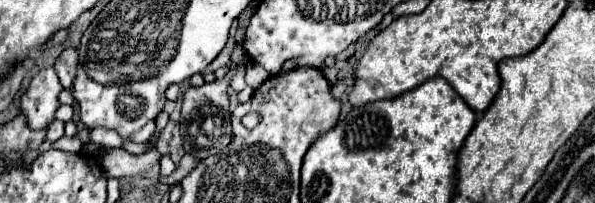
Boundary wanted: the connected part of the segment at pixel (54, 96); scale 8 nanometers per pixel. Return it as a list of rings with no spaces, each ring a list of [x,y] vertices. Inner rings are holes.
[[[52,67],[42,69],[30,81],[28,91],[22,97],[22,113],[26,115],[32,129],[44,129],[54,121],[54,113],[60,107],[58,95],[64,87]]]

